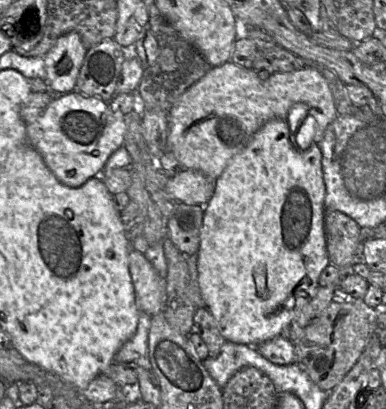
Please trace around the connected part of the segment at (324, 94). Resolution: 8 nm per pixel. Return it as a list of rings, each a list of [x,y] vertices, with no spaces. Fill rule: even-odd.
[[[225,62],[224,64],[217,66],[217,67],[211,67],[210,70],[197,82],[195,82],[193,85],[191,85],[182,95],[179,96],[179,98],[175,101],[173,106],[171,107],[169,113],[168,113],[168,136],[167,136],[167,151],[170,151],[174,154],[176,159],[179,161],[179,163],[184,167],[184,169],[191,169],[191,170],[197,170],[203,173],[210,181],[216,183],[217,178],[222,174],[224,169],[227,167],[230,160],[240,153],[249,143],[253,135],[268,121],[274,119],[274,118],[282,118],[282,119],[289,119],[289,114],[291,109],[297,105],[297,104],[304,104],[307,106],[308,110],[305,110],[301,107],[297,107],[295,111],[292,114],[292,118],[294,115],[294,121],[296,118],[299,117],[305,117],[305,115],[308,112],[308,115],[312,116],[316,122],[315,122],[315,131],[313,134],[313,143],[319,143],[324,135],[324,131],[326,127],[332,123],[336,117],[338,116],[336,107],[334,105],[332,93],[330,91],[328,82],[324,75],[321,73],[321,70],[316,67],[303,67],[299,70],[295,70],[292,72],[287,73],[272,73],[270,74],[266,79],[261,79],[258,76],[258,72],[256,72],[253,69],[247,69],[243,68],[241,66],[238,66],[237,64],[234,64],[233,62]]]

